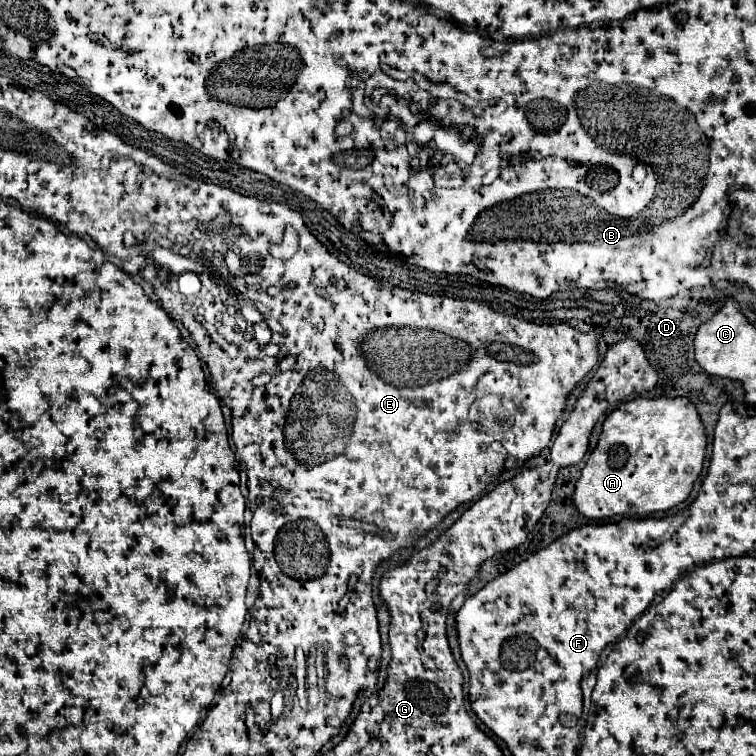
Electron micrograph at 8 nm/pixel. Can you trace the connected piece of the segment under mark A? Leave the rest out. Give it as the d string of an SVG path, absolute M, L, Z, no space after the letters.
M636 397L618 405L604 421L596 449L590 453L572 501L588 519L614 515L650 515L684 503L700 477L706 433L688 399Z

